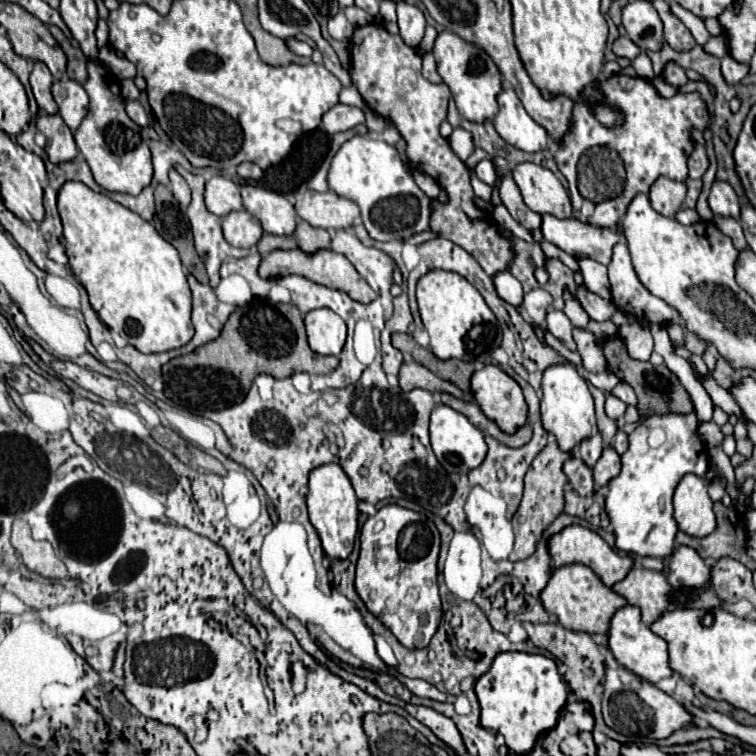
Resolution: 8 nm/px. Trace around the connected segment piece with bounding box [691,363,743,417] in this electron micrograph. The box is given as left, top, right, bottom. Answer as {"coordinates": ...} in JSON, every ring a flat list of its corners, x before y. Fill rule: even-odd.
{"coordinates":[[691,363,691,367,693,367,693,373,695,373,697,381,705,387,705,391,709,393,709,397,711,397,711,401,713,401,715,405,719,405,725,413,735,413,737,417,743,417,743,411,741,411,741,407,735,403,735,399,733,399,723,387,719,387,717,381,715,381,711,375,701,375,701,373,697,371,697,367,695,367,695,363]]}

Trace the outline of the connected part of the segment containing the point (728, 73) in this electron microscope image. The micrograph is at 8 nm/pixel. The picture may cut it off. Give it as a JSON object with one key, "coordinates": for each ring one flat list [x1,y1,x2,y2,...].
{"coordinates":[[725,55,721,59,721,69,723,77,727,77,727,83,741,83,749,75,749,63,741,63,731,55]]}

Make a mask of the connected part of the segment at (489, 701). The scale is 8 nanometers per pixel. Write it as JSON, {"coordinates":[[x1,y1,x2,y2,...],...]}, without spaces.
{"coordinates":[[499,653,489,671,475,683,481,707,481,727,493,729,505,737,513,753,529,753,537,737,557,723,557,715,567,701,567,683,557,671,553,659,529,653]]}

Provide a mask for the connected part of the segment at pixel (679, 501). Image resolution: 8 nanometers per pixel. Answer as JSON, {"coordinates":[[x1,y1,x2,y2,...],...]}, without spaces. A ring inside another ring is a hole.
{"coordinates":[[685,475,673,495,675,521,679,529,691,537,707,537,715,531,713,501,707,495,705,479,697,475]]}

